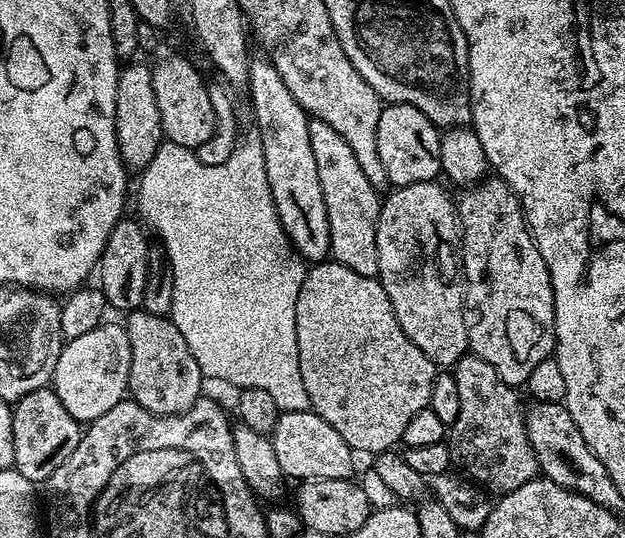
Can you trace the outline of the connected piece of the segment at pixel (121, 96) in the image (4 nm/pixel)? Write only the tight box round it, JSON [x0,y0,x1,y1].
[115,64,163,171]

